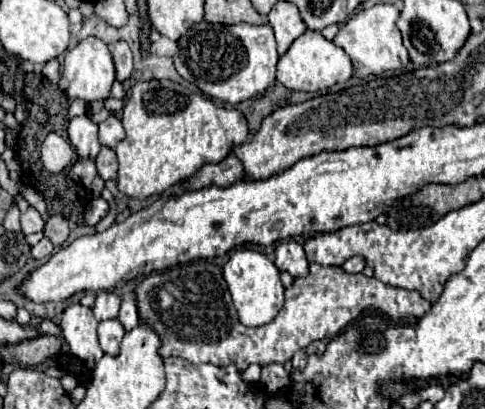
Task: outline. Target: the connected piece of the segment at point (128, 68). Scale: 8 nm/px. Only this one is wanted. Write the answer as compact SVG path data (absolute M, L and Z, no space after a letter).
M119 41L111 47L111 55L113 55L113 63L115 63L115 75L119 83L125 83L133 71L133 57L131 57L131 49L125 41Z

